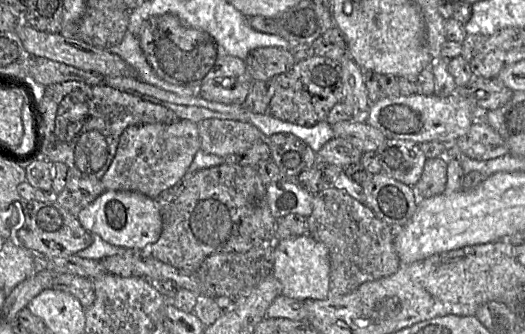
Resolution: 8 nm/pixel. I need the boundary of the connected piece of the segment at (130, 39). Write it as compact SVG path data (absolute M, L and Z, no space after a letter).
M128 30L121 42L108 48L109 51L121 57L136 72L136 77L141 81L168 91L179 96L197 95L199 88L189 88L186 86L177 86L159 78L146 60L146 57L140 47L139 39Z

